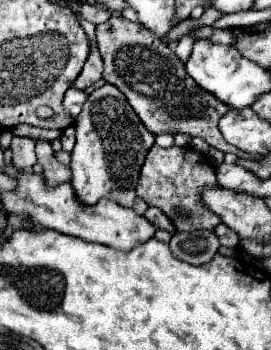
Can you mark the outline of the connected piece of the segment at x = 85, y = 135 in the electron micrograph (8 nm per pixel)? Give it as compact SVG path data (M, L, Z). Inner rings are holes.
M104 83L88 95L82 113L74 121L76 147L72 149L70 183L76 187L76 195L80 195L82 203L96 203L96 199L108 197L124 207L136 209L136 213L142 215L148 205L136 197L134 187L146 153L154 143L154 135L146 131L138 115L130 109L132 107L126 97L112 83Z

